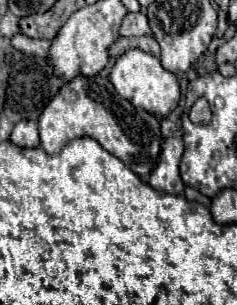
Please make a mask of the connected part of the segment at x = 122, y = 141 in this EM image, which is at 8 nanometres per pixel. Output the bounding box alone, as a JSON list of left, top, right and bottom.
[39,76,161,176]

